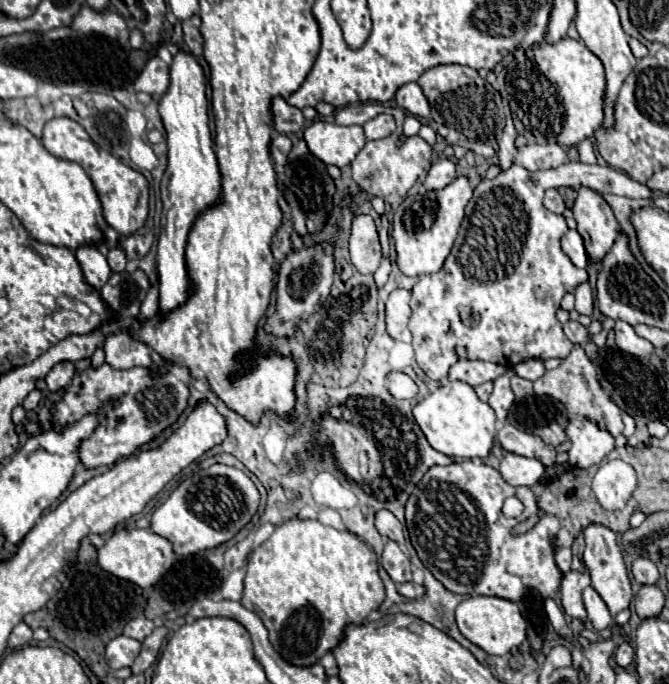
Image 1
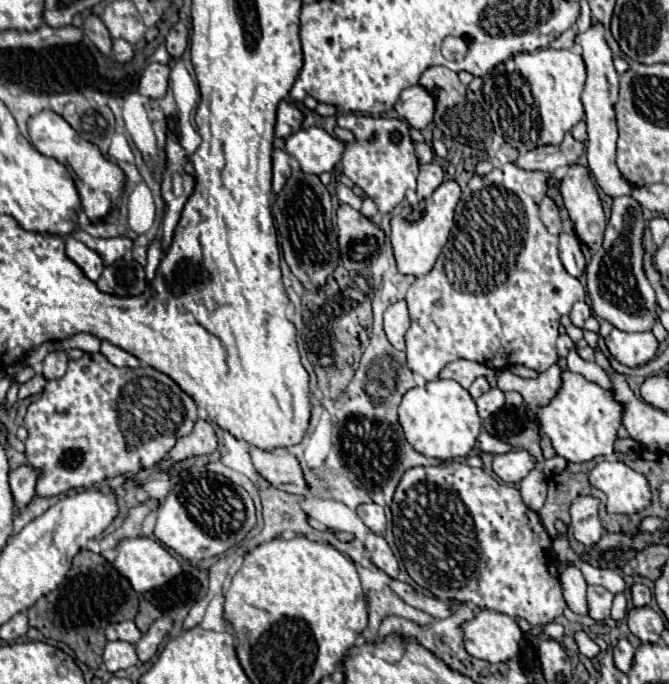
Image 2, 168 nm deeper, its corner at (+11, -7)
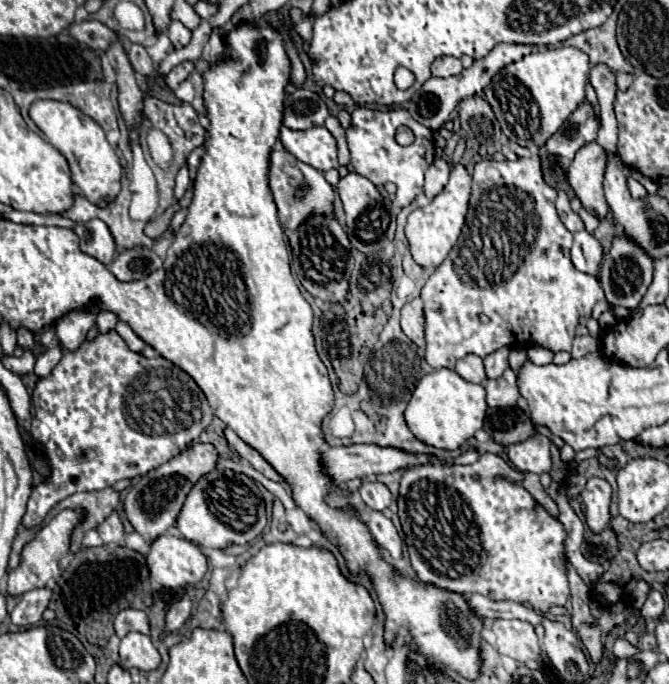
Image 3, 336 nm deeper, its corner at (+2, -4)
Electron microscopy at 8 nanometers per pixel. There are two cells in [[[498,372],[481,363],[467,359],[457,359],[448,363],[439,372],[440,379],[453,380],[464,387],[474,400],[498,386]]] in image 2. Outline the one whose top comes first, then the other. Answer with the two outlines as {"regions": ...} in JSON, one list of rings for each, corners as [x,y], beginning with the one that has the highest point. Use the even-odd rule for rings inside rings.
{"regions":[[[[457,359],[457,361],[445,365],[439,372],[439,377],[440,379],[453,380],[467,390],[478,377],[486,379],[490,388],[498,386],[498,374],[495,370],[489,369],[481,363],[467,359]]],[[[478,377],[478,379],[473,381],[469,389],[467,389],[466,391],[469,392],[469,395],[471,395],[471,397],[474,400],[477,400],[478,397],[481,397],[481,395],[487,393],[489,389],[490,389],[489,382],[487,382],[487,380],[484,379],[483,377]]]]}

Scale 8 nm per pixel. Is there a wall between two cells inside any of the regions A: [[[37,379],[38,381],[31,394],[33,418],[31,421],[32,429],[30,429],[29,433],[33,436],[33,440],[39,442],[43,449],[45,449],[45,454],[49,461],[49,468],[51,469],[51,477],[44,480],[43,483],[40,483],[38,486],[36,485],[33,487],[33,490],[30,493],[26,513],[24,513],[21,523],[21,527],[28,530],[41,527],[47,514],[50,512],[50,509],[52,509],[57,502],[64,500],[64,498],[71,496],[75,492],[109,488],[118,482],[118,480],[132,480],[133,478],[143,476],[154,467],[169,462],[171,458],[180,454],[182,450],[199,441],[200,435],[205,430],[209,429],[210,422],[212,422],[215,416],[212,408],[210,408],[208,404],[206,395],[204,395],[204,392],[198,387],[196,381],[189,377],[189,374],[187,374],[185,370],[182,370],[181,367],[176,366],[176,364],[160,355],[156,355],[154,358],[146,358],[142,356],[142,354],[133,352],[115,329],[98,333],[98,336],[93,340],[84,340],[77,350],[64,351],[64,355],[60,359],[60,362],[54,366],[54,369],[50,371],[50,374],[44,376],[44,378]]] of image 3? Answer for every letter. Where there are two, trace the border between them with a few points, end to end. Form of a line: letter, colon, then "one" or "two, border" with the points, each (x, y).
A: one

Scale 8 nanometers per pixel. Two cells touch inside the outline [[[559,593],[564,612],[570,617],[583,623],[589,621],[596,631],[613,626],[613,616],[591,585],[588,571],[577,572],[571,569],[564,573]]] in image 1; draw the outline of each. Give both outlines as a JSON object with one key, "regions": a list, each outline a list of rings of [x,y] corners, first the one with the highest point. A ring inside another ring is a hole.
{"regions":[[[[569,570],[563,574],[560,587],[562,597],[562,607],[567,615],[581,622],[588,621],[586,608],[582,601],[582,592],[584,588],[591,586],[591,577],[588,571],[577,572]]],[[[592,585],[584,588],[582,592],[582,601],[586,608],[588,621],[596,631],[613,626],[613,616],[610,615],[604,600],[600,598],[600,594],[596,593]]]]}

